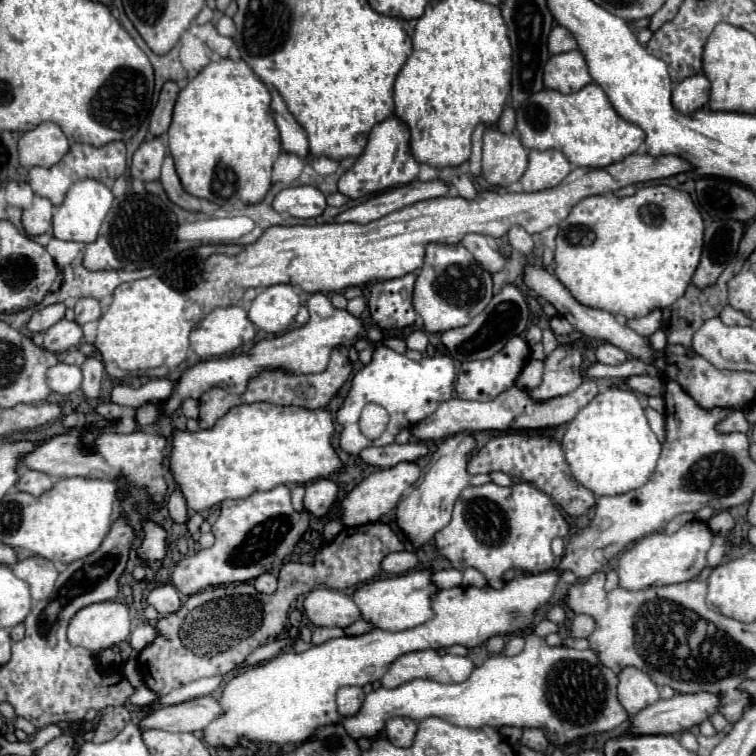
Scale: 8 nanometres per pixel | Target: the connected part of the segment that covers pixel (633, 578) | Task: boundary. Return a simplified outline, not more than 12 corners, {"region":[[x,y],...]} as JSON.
{"region":[[690,521],[618,559],[620,587],[684,583],[706,567],[712,531]]}

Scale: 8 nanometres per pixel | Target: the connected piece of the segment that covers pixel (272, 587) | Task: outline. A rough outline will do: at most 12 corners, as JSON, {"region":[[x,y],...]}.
{"region":[[264,573],[254,581],[256,591],[270,595],[278,579]]}

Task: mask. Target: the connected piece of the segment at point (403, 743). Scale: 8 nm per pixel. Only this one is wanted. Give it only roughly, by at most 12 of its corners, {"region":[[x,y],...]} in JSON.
{"region":[[410,717],[386,721],[384,733],[396,747],[410,747],[418,723]]}

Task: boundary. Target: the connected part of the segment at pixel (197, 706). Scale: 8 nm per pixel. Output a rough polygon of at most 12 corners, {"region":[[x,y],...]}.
{"region":[[214,695],[162,707],[142,729],[200,733],[222,715]]}

